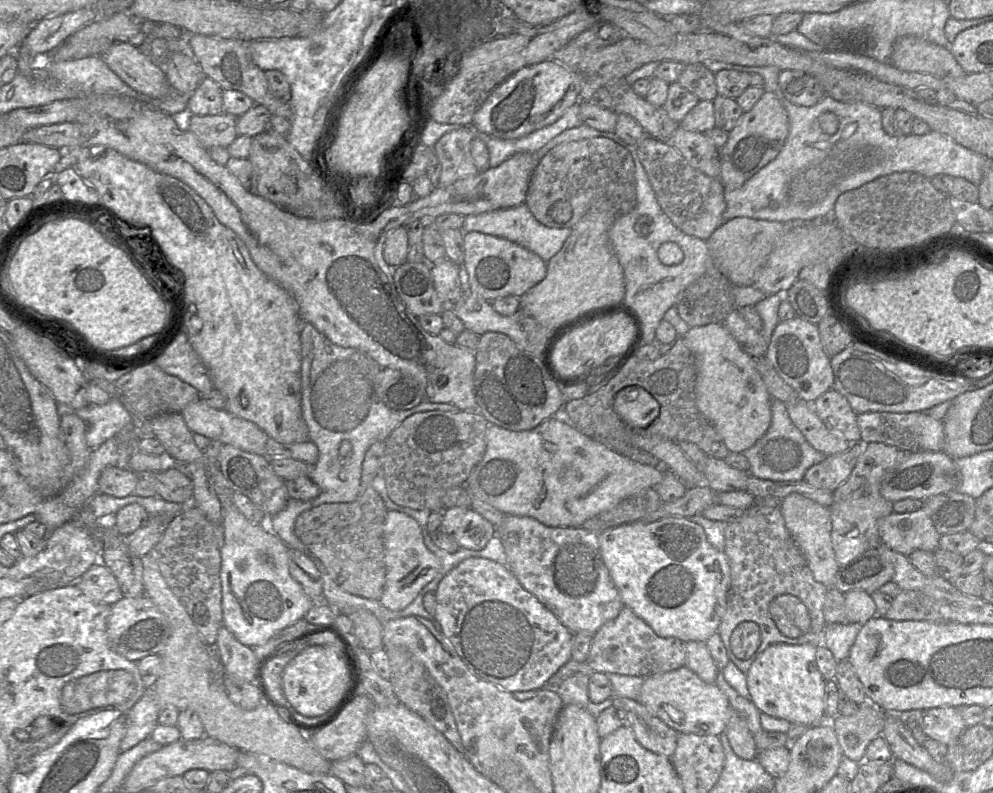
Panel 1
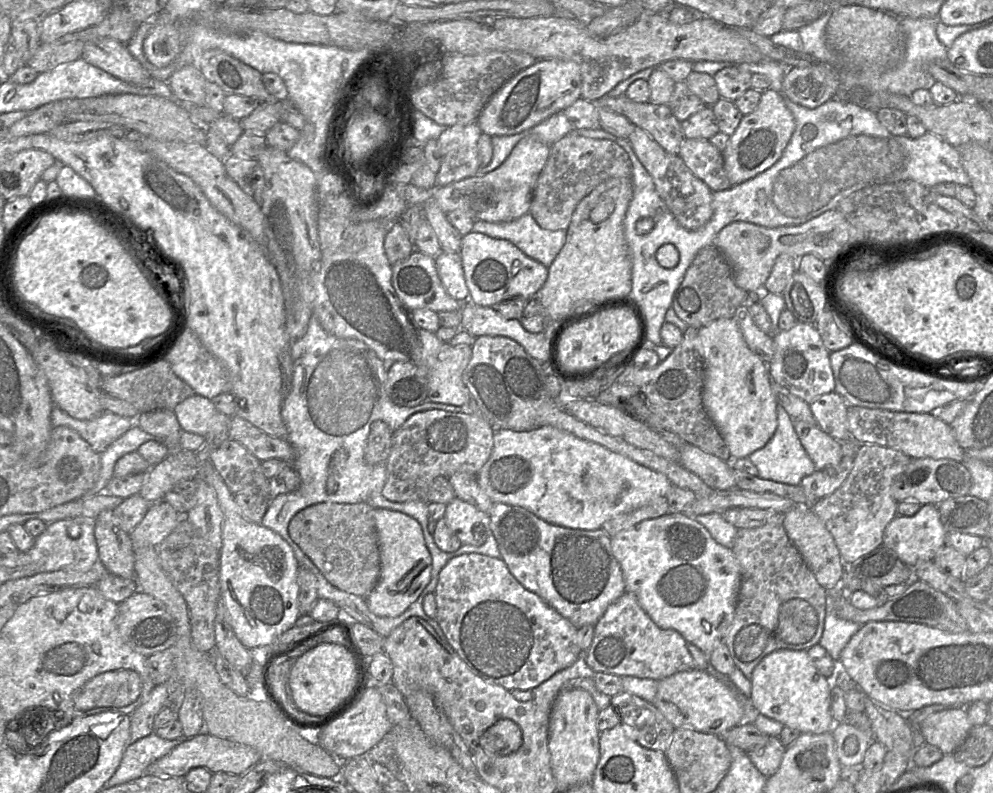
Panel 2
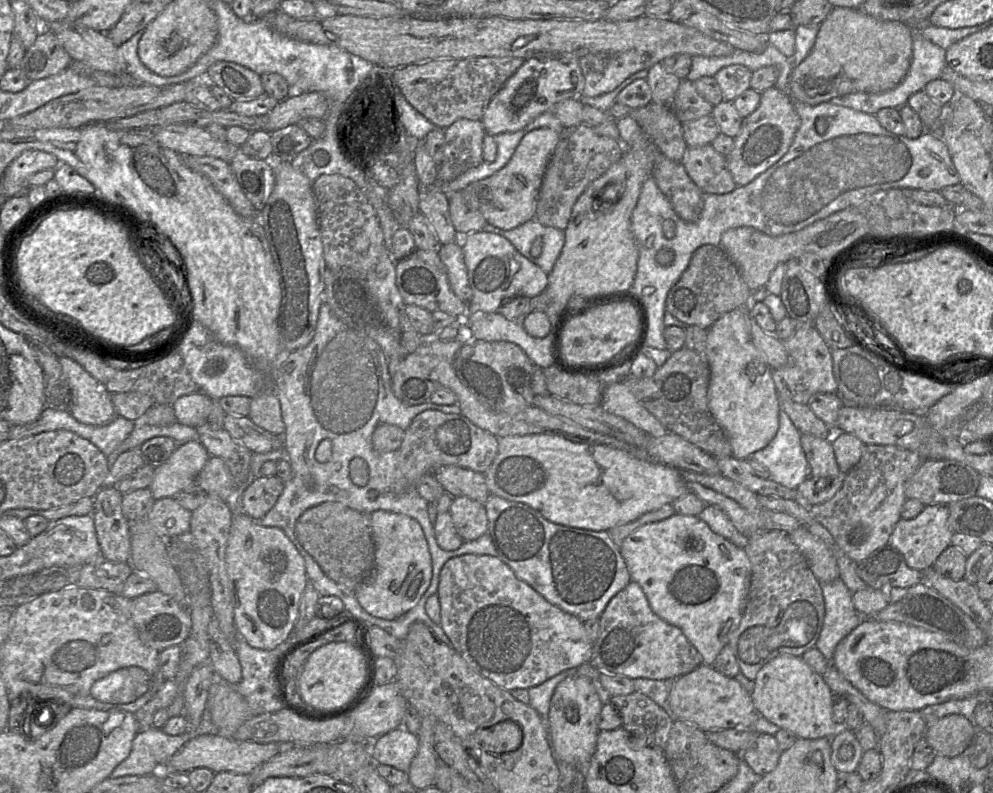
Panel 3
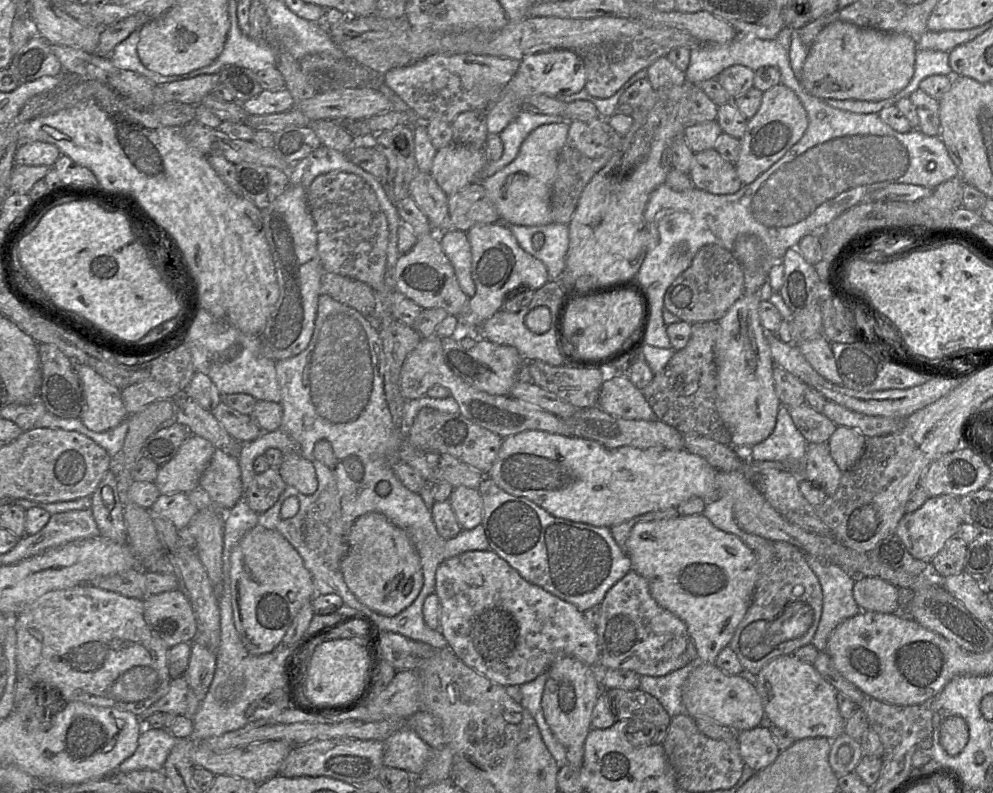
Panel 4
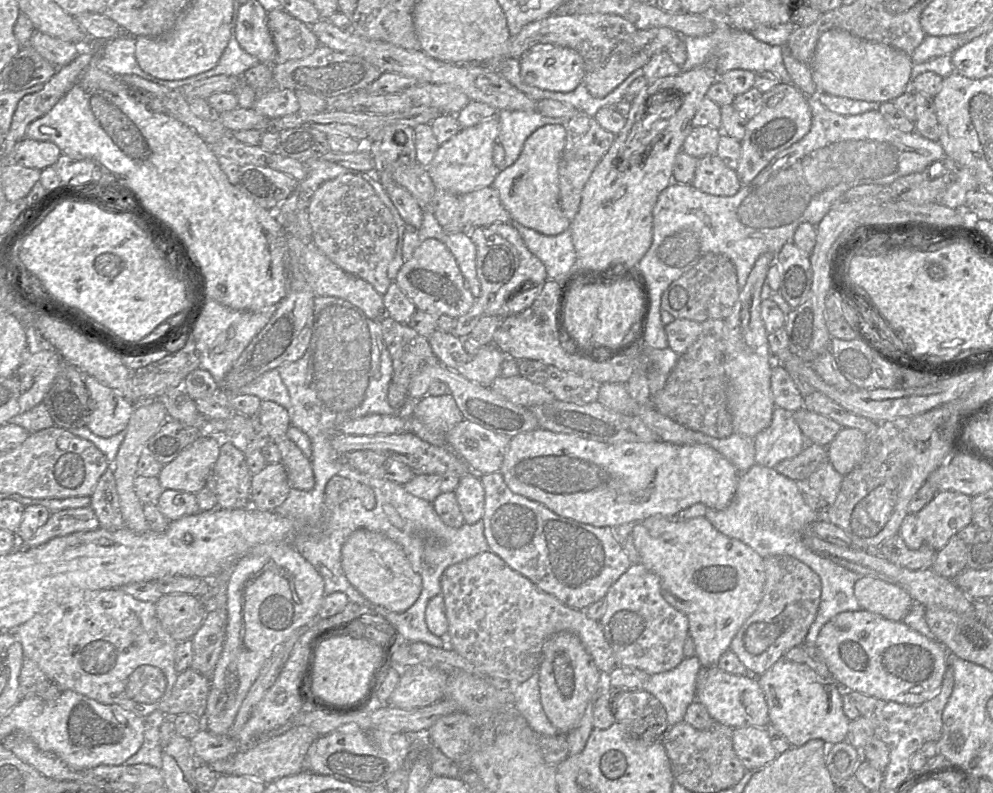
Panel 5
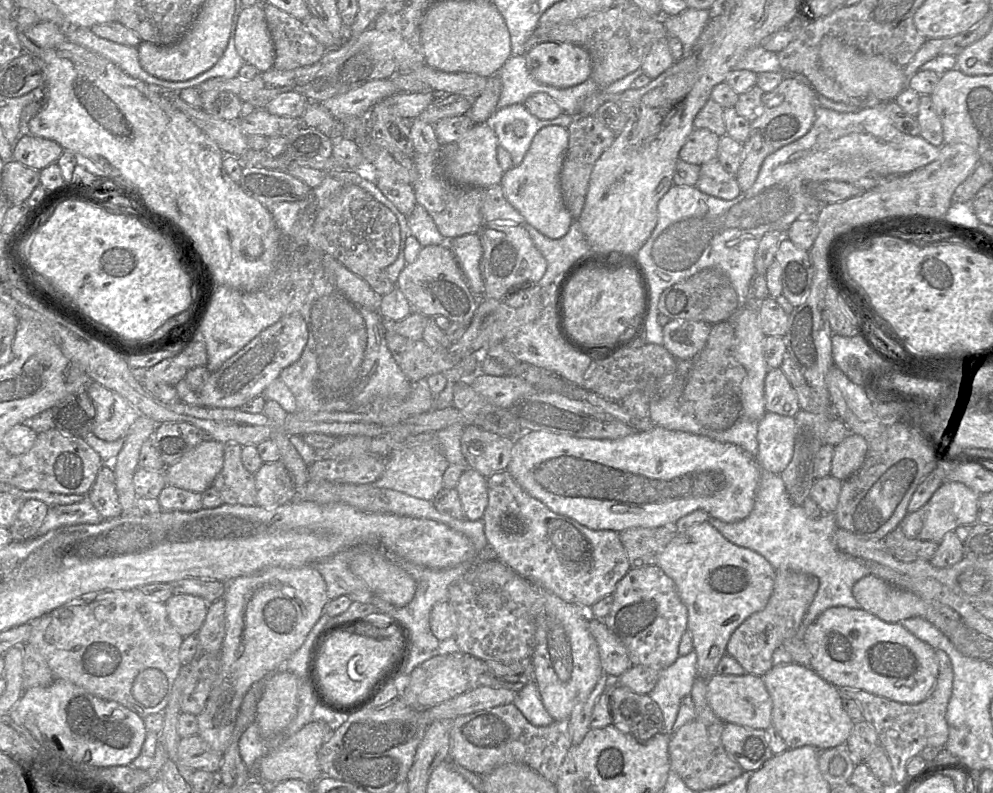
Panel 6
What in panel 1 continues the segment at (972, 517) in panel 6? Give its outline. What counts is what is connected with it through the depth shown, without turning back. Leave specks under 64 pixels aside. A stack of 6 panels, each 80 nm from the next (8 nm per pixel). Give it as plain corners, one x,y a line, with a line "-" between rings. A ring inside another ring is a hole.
923,509
910,513
895,513
882,517
877,524
881,544
902,555
915,550
935,552
940,534

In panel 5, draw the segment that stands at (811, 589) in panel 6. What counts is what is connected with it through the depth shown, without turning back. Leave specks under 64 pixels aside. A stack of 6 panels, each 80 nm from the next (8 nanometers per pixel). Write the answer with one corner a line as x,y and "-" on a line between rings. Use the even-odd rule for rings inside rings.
777,555
764,559
765,584
762,599
754,613
744,622
730,644
747,671
761,676
785,653
804,643
820,604
821,580
798,559

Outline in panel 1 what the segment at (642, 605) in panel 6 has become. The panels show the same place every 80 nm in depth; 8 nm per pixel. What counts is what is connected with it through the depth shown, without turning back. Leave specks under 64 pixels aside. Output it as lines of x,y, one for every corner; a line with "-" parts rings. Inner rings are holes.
623,606
616,618
602,625
593,634
586,664
598,673
647,678
685,667
686,653
684,642
673,637
658,636
643,619

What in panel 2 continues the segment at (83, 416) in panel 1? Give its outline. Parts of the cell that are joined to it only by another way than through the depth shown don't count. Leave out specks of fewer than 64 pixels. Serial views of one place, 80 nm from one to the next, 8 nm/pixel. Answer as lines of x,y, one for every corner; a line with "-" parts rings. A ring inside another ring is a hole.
54,406
51,412
51,424
52,427
66,426
74,430
90,445
93,451
101,454
134,426
134,420
109,411
103,411
90,420
78,420

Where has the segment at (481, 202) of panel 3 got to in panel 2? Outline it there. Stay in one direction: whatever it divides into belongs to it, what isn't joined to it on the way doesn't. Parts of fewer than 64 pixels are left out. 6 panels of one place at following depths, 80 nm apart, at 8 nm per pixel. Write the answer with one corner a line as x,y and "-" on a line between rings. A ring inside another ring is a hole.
536,136
523,138
498,168
485,175
475,175
441,186
431,201
446,214
453,210
461,210
475,221
501,223
518,219
529,213
532,192
549,157
550,146

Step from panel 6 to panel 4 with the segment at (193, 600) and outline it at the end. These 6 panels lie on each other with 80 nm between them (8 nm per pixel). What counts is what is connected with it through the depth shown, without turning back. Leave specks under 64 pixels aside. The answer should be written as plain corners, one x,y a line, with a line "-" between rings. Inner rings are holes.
179,589
143,599
144,619
168,647
189,642
198,634
197,620
188,598

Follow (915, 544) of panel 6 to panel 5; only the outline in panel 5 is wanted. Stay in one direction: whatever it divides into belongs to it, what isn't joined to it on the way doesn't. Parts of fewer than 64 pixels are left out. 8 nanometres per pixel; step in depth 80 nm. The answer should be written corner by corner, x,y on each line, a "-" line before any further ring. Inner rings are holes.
899,533
884,540
874,554
887,562
908,570
931,569
937,551
929,546
922,546
912,550
907,547

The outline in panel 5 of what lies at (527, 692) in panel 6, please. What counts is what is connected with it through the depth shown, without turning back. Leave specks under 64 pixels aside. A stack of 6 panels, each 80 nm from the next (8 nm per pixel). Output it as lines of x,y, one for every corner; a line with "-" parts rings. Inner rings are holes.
537,673
513,690
513,705
538,734
554,736
559,733
543,710

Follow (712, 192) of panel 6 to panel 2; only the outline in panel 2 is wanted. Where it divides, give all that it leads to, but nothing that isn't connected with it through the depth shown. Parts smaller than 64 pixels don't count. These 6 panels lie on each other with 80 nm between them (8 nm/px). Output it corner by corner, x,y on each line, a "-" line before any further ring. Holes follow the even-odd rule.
684,138
679,156
691,172
713,192
732,186
725,172
723,153
708,139

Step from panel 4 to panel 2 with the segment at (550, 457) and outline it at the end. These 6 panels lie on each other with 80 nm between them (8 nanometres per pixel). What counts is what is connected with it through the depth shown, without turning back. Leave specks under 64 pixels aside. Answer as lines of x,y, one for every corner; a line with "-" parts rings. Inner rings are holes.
543,425
528,431
514,431
510,429
494,429
494,444
491,455
484,466
477,472
476,477
480,487
490,497
494,503
505,503
519,506
532,512
544,521
573,529
596,530
602,528
603,524
609,519
620,514
627,513
649,504
658,497
666,497
668,491
673,485
666,475
648,467
638,464
637,462
613,452
600,444
581,439
572,433
561,430
554,426

